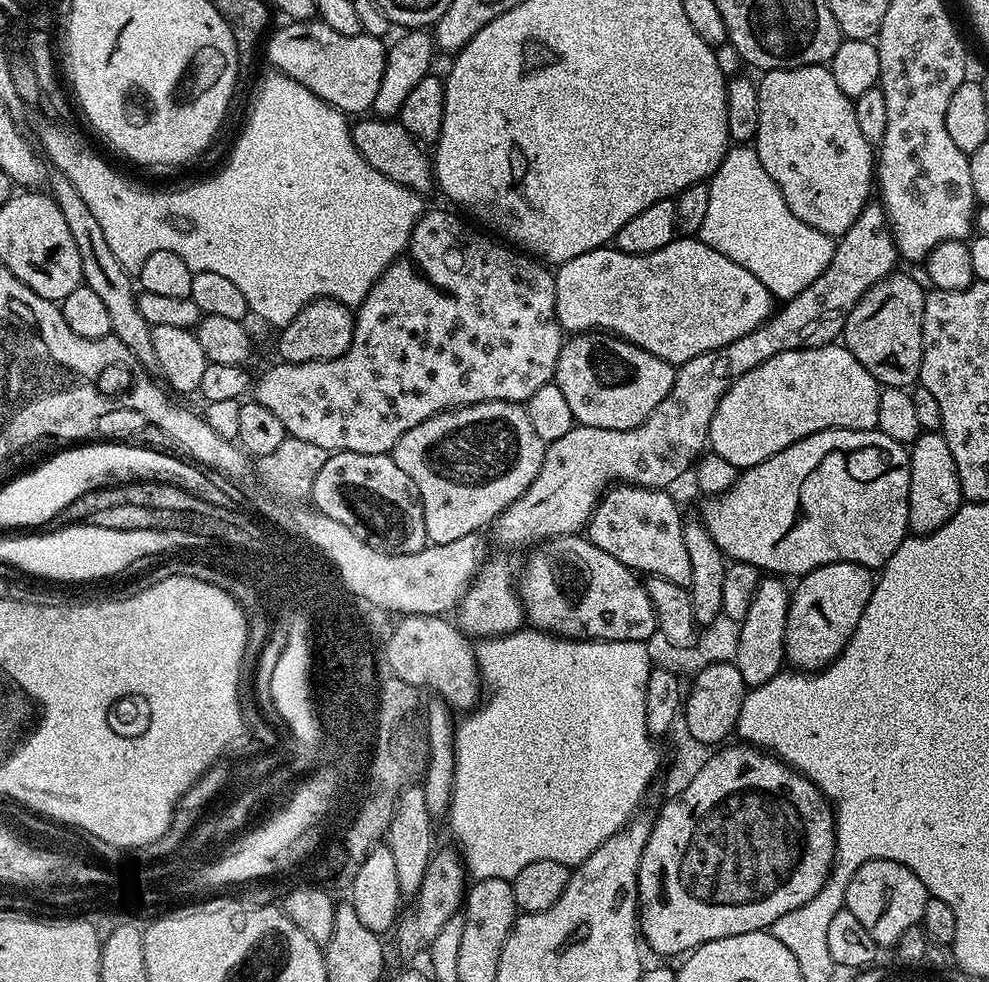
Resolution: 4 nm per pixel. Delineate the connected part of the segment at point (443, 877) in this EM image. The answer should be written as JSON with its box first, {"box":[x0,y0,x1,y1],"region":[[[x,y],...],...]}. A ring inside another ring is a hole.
{"box":[395,851,466,952],"region":[[[437,851],[433,855],[430,866],[426,870],[426,878],[416,897],[411,901],[411,910],[401,911],[395,925],[396,944],[404,952],[420,952],[427,949],[434,942],[438,930],[446,926],[446,922],[457,919],[466,899],[466,869],[464,857],[459,851]]]}

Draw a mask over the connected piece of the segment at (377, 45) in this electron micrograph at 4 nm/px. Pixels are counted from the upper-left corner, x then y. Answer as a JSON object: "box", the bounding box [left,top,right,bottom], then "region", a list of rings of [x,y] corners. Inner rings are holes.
{"box":[266,18,388,114],"region":[[[318,18],[285,25],[276,33],[273,31],[266,40],[268,60],[276,67],[273,69],[279,75],[294,78],[294,82],[306,86],[306,90],[345,114],[367,113],[378,94],[378,86],[382,86],[388,58],[385,41],[379,36],[338,34],[338,30],[330,30],[330,26]]]}

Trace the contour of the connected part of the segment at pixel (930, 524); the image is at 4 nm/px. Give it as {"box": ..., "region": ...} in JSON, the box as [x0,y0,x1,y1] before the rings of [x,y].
{"box":[908,430,962,533],"region":[[[924,430],[910,446],[910,494],[908,495],[908,526],[913,533],[936,532],[959,510],[962,503],[958,470],[954,466],[954,454],[950,454],[950,446],[939,431]]]}

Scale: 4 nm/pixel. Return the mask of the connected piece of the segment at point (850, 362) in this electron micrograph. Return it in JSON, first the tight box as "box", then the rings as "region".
{"box":[708,343,882,470],"region":[[[843,343],[774,354],[726,390],[710,422],[708,444],[737,470],[753,468],[794,442],[831,428],[875,429],[882,388]]]}

